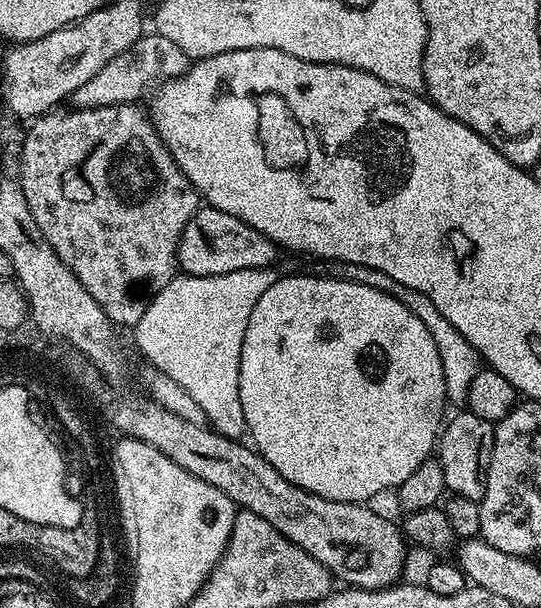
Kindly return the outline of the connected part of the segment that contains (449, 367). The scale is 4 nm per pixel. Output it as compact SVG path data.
M344 262L341 263L340 269L342 269L340 271L341 277L345 281L364 284L366 287L376 288L377 291L392 295L394 299L400 300L405 307L409 308L414 315L419 316L424 326L432 332L437 351L440 352L441 367L444 368L447 401L451 405L463 405L468 399L469 386L482 368L481 355L478 350L471 346L471 342L448 323L447 318L436 308L436 304L419 289L400 284L398 280L393 280L392 276L388 276L382 269L368 268L367 265Z

